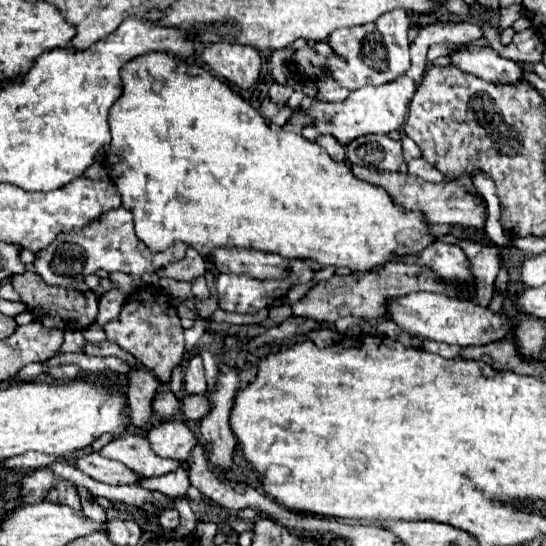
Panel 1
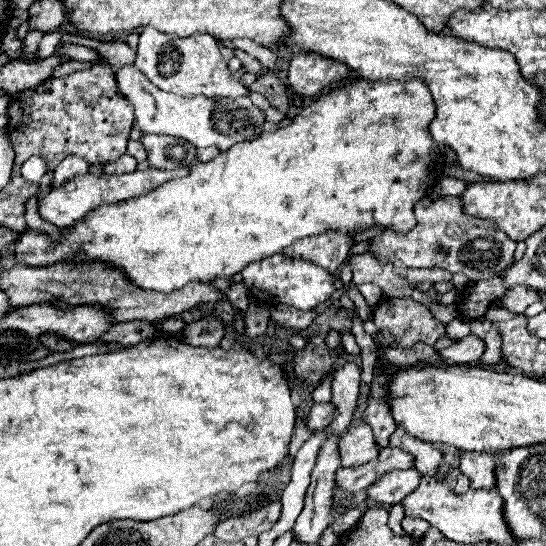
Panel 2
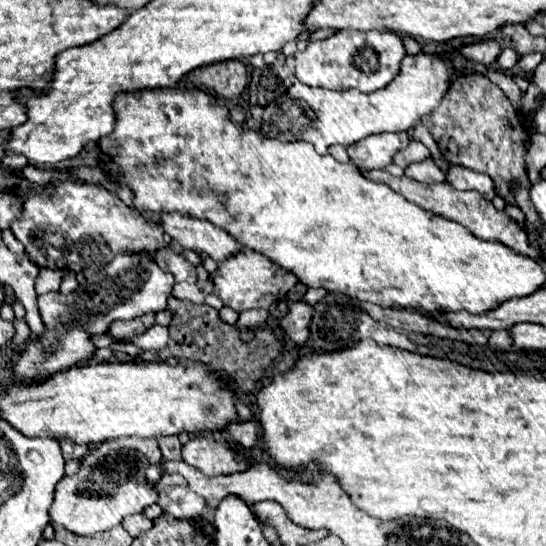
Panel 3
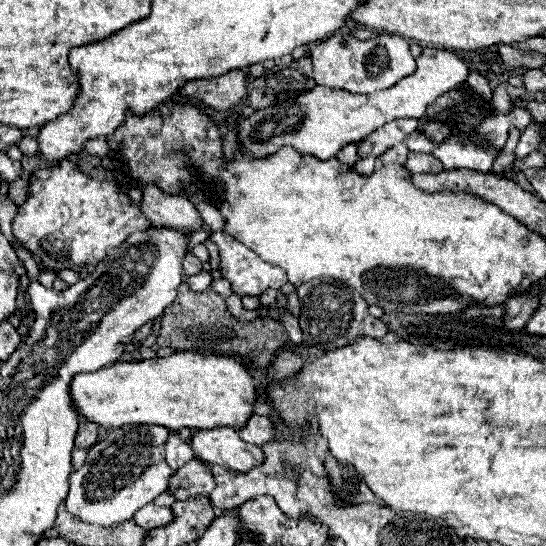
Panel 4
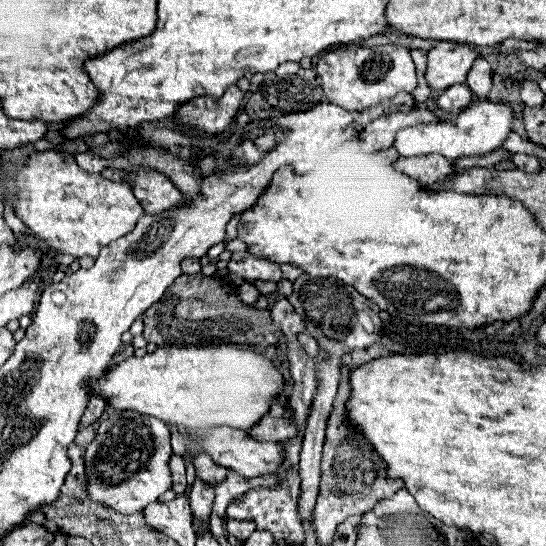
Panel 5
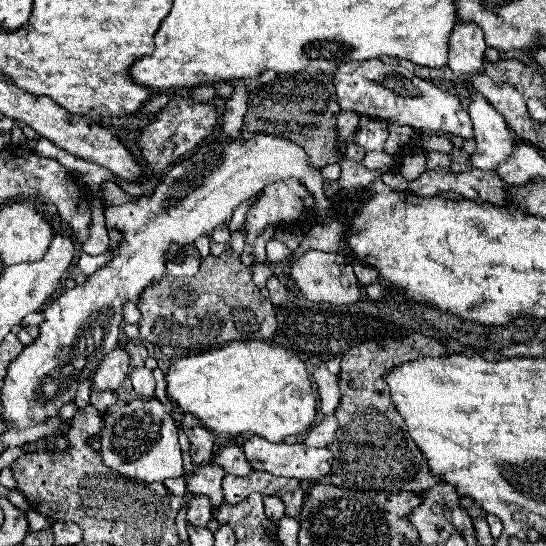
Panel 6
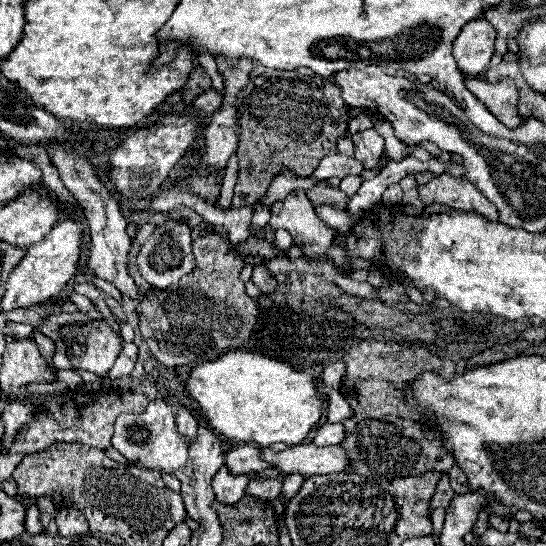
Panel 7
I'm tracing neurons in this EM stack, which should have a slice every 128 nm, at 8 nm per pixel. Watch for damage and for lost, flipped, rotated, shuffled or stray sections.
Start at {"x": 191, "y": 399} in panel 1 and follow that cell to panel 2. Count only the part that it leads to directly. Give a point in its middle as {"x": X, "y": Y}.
{"x": 322, "y": 414}

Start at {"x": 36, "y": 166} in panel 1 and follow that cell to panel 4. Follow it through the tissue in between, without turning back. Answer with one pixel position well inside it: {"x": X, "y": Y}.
{"x": 198, "y": 27}

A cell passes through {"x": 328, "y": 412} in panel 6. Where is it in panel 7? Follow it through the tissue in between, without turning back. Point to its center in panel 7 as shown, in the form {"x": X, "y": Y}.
{"x": 338, "y": 411}

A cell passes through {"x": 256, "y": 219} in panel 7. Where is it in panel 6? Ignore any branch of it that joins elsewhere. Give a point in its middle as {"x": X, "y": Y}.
{"x": 259, "y": 249}

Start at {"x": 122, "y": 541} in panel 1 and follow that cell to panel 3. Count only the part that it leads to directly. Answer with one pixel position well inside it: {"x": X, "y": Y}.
{"x": 137, "y": 525}

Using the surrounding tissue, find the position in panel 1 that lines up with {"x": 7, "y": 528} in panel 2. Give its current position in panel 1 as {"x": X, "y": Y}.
{"x": 538, "y": 528}

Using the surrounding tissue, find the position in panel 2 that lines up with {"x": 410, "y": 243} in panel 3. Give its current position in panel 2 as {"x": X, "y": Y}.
{"x": 139, "y": 233}

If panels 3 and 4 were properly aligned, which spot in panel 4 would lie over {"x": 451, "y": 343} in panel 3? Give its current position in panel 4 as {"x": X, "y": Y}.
{"x": 449, "y": 328}

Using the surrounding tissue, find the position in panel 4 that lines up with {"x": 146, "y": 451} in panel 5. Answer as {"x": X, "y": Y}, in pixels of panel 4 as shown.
{"x": 149, "y": 450}

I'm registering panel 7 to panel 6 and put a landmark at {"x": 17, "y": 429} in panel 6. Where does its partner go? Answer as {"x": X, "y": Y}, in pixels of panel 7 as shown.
{"x": 22, "y": 423}

